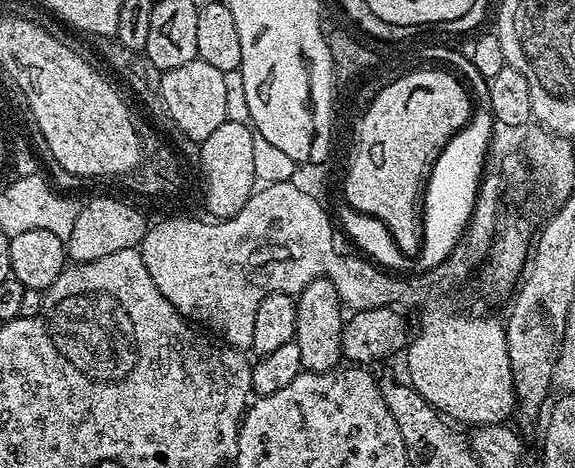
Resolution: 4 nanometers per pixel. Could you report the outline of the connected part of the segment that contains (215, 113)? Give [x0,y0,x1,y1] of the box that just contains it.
[162,57,227,144]

